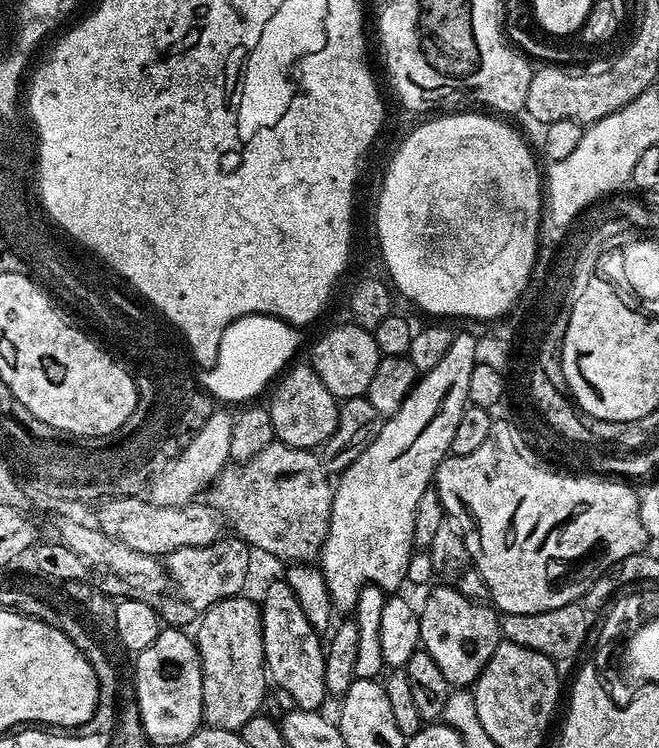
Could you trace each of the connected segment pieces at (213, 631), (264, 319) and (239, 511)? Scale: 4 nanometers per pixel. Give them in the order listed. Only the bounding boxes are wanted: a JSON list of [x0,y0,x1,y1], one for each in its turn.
[[194,594,270,732],[203,316,300,401],[207,445,333,562]]

